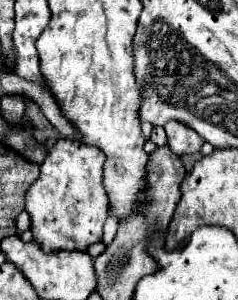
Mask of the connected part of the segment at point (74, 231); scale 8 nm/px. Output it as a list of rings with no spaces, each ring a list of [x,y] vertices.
[[[58,139],[48,149],[48,157],[40,165],[40,177],[26,191],[26,211],[30,213],[30,219],[32,219],[32,233],[34,233],[34,239],[40,241],[46,251],[58,251],[58,249],[84,251],[90,243],[96,243],[102,239],[102,225],[108,215],[108,195],[102,183],[104,161],[106,161],[106,155],[100,149],[92,145],[84,145],[82,141]]]

